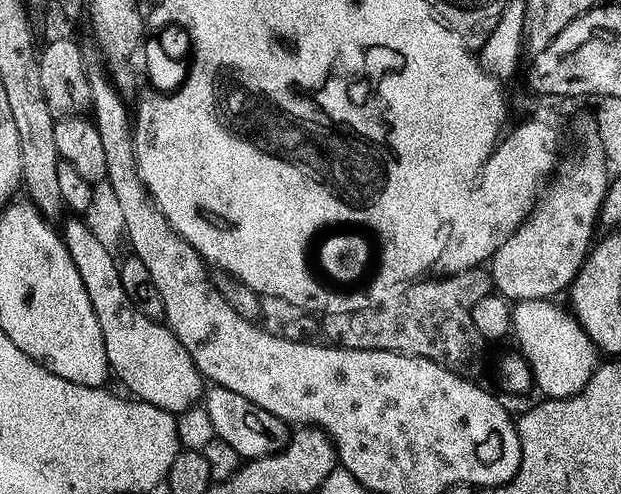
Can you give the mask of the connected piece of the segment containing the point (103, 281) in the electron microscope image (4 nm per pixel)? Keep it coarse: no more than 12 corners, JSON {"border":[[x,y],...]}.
{"border":[[87,221],[62,229],[129,395],[181,415],[206,393],[190,352],[122,288]]}

